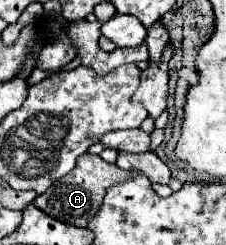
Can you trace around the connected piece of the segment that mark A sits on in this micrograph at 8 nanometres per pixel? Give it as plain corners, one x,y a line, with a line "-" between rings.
84,153
78,157
76,169
72,173
68,173
66,177
62,177
60,181
56,181
56,185
52,185
52,189
38,195
34,205
62,223
86,227
86,223
96,215
96,211
106,195
106,189
118,181
124,181
124,179
128,179
128,173
124,169
116,167
114,163
104,161
100,155

